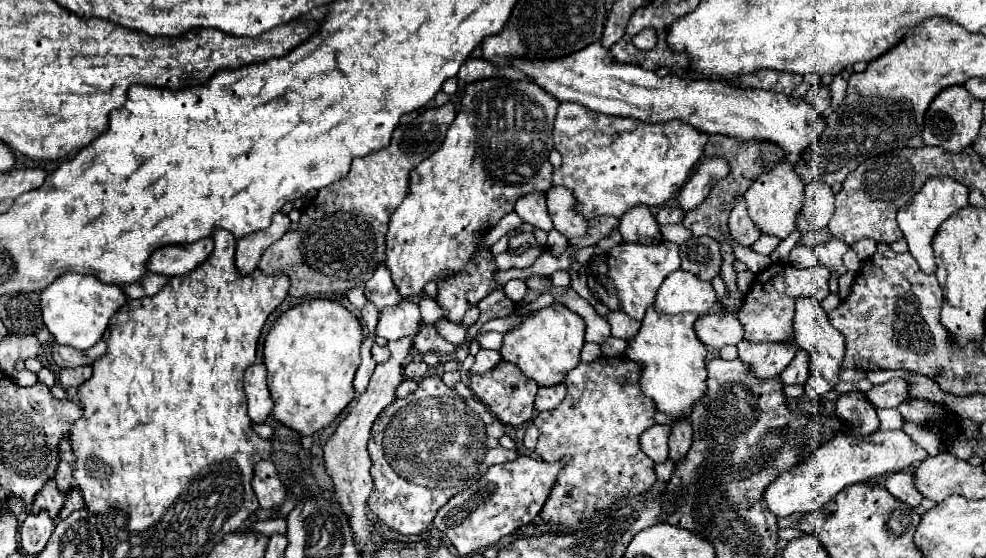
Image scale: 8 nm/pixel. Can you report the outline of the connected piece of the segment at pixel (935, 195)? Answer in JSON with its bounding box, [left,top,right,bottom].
[897,176,967,272]

